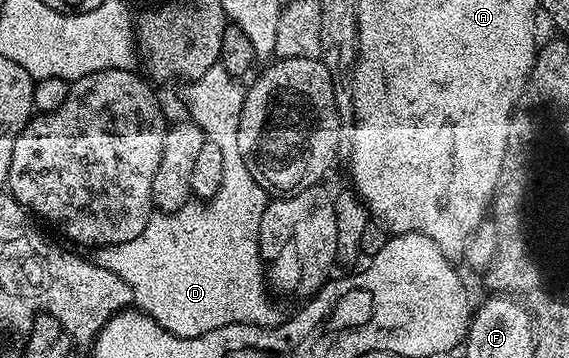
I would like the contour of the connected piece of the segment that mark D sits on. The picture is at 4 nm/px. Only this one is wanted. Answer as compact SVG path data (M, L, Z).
M217 65L206 69L206 73L202 73L202 77L185 82L181 86L184 88L180 91L180 99L188 106L187 118L194 125L198 125L198 129L202 129L207 142L218 145L218 149L222 149L224 176L222 177L222 185L218 189L218 193L214 193L214 197L207 201L189 201L182 209L171 213L153 214L152 218L148 220L146 229L142 229L142 233L138 233L138 237L134 237L134 241L122 241L122 245L101 247L94 255L95 263L110 269L110 273L118 273L118 277L122 277L122 281L126 281L126 285L130 285L132 302L139 310L152 318L158 325L162 325L162 329L166 329L178 337L186 337L187 339L198 337L202 333L210 333L214 329L222 329L222 325L230 325L231 323L249 323L259 327L275 327L282 319L279 305L271 299L273 296L270 294L270 287L266 282L266 268L264 259L260 255L260 242L258 241L258 229L262 225L262 213L266 213L270 202L270 195L269 192L264 190L262 185L258 185L258 181L254 181L254 176L250 174L250 169L246 169L246 161L242 161L242 152L238 149L238 121L242 117L242 101L244 100L245 93L245 88L242 86L242 83L240 87L240 83L241 80L237 76L226 73L224 67Z

